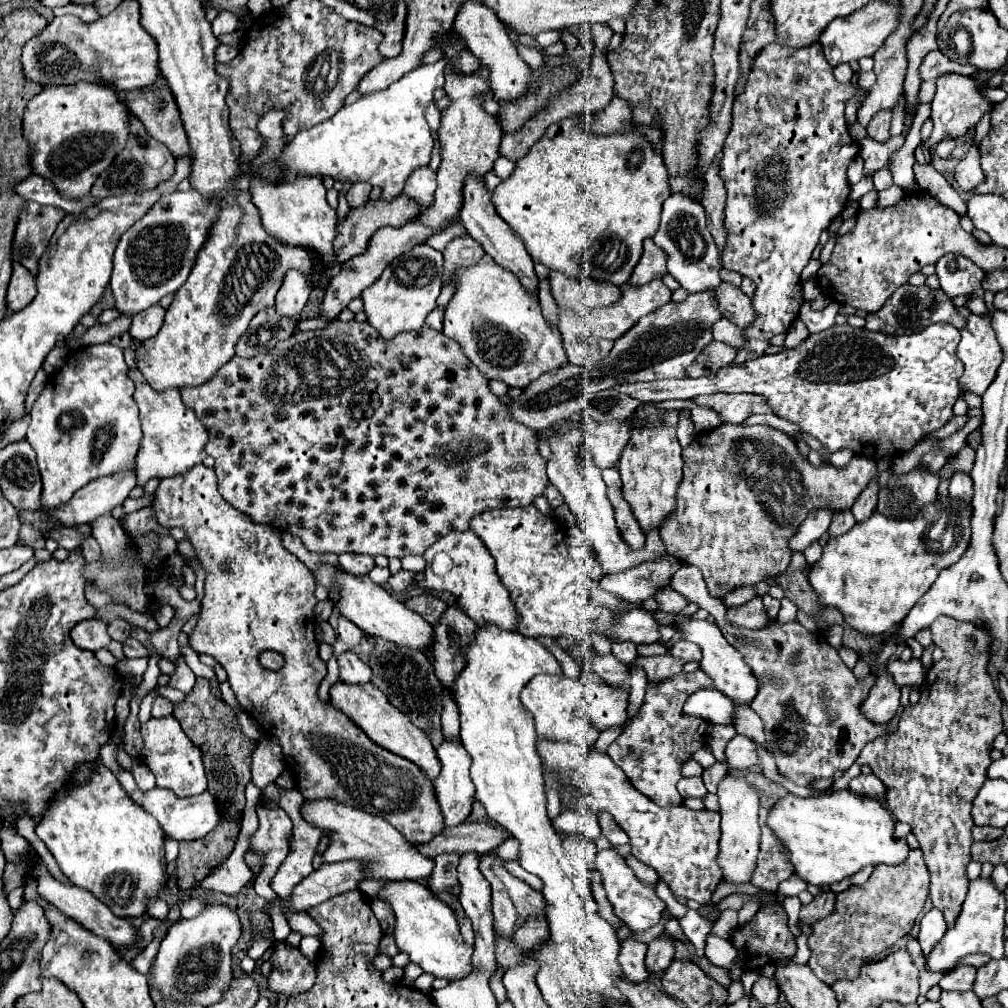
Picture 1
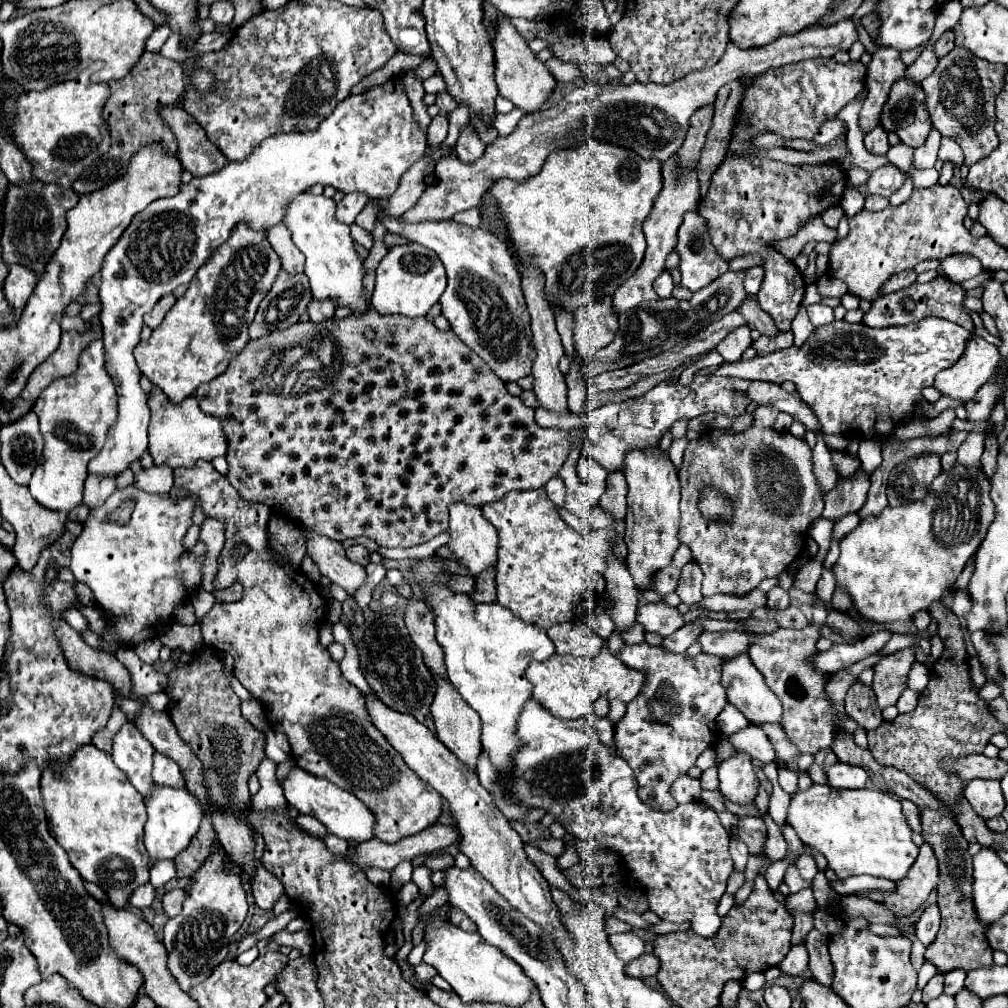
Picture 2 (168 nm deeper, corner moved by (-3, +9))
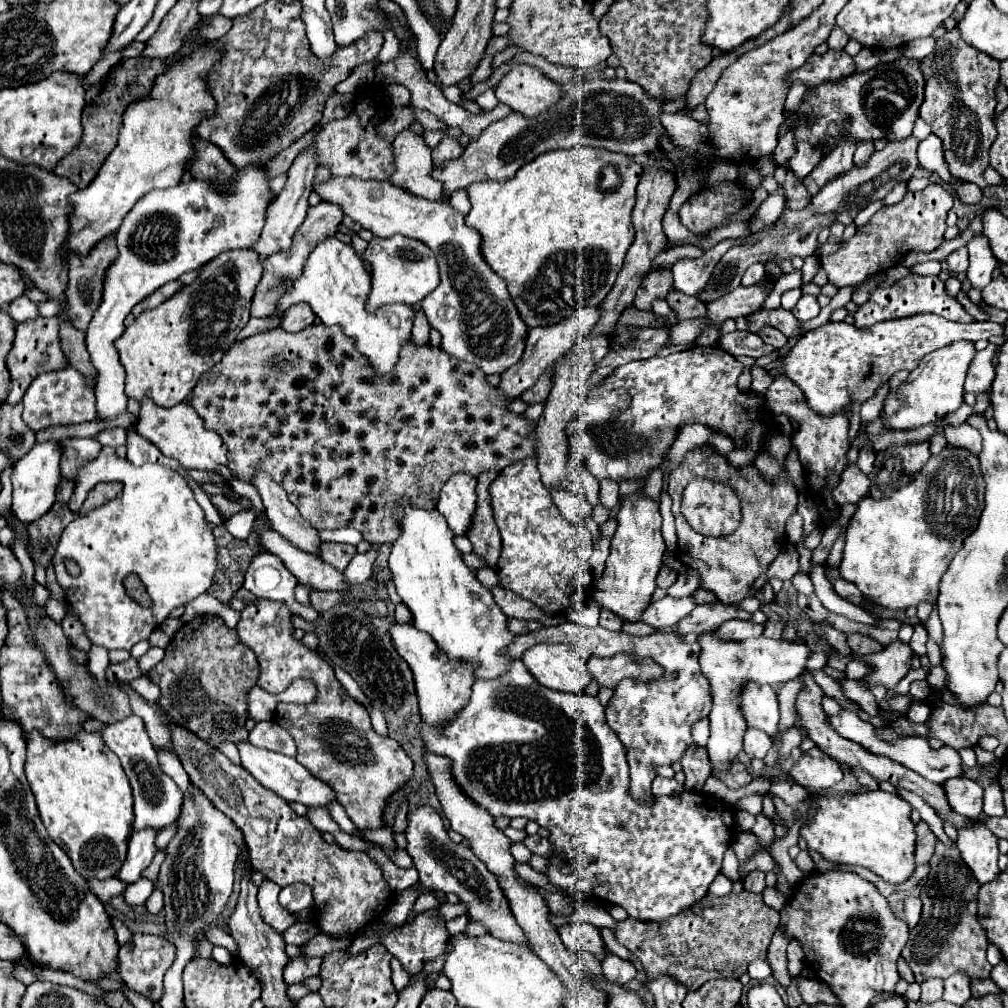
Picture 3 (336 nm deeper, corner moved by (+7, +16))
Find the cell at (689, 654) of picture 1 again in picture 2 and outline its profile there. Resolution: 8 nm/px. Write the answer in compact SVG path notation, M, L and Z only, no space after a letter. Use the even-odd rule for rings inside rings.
M706 631L698 637L698 643L702 645L704 653L732 659L736 655L748 653L748 647L756 643L756 637L752 637L750 633L740 633L740 631L728 631L728 633L708 633Z

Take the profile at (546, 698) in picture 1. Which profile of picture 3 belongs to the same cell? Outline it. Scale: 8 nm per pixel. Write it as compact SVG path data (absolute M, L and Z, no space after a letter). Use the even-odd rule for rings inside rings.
M538 644L522 654L522 662L526 664L528 672L538 680L538 684L568 694L580 694L590 684L590 672L586 668L588 658L590 652L586 652L586 648L568 646L568 644Z

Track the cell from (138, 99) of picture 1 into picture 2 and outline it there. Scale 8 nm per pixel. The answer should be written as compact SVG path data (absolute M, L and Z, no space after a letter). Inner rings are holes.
M180 105L164 107L160 113L178 139L178 157L184 163L184 169L194 177L216 173L228 163L224 153L210 143L206 131Z

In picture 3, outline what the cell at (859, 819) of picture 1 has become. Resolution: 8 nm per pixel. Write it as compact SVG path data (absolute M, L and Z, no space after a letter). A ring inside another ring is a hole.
M884 790L840 792L830 796L816 796L808 792L806 800L798 804L802 820L800 836L810 850L822 854L834 864L856 864L872 870L890 884L900 884L914 872L914 824L910 820L912 806L898 794Z

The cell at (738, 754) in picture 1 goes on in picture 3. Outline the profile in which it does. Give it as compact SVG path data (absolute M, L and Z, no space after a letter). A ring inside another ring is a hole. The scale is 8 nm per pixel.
M748 728L744 734L744 752L750 758L764 758L766 752L770 750L772 740L766 736L766 732L756 730L756 728Z

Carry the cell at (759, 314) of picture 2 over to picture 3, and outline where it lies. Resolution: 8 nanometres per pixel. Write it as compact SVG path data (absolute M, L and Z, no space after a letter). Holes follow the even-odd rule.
M762 326L762 328L758 330L758 336L760 336L766 344L772 344L774 348L782 348L782 346L786 346L786 342L788 342L788 338L786 338L780 330L776 330L776 328L772 328L772 326Z

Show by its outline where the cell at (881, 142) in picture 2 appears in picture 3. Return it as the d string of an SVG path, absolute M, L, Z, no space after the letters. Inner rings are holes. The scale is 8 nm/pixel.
M862 140L862 142L858 144L858 148L856 148L854 164L858 164L858 166L866 164L866 160L872 156L872 152L874 152L874 142L872 142L872 140Z

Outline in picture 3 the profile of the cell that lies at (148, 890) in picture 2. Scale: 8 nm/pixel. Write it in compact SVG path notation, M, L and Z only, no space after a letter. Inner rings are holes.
M110 878L110 880L104 880L104 882L88 880L88 884L90 884L90 890L92 890L102 902L108 902L110 898L124 894L124 890L126 890L126 886L128 886L128 884L124 884L122 880L118 880L118 878Z

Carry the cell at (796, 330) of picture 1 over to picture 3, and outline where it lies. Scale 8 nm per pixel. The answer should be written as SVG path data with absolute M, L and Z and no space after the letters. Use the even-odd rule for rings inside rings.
M740 330L722 336L718 340L718 344L720 344L722 350L726 350L732 356L744 354L744 356L760 358L760 356L768 356L768 354L774 352L774 348L768 346L766 342L762 342L756 334L752 334L752 332L740 332Z

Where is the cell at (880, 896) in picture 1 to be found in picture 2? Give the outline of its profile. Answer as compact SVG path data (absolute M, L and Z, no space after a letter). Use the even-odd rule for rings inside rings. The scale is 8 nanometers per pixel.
M922 843L920 847L920 853L918 853L918 859L914 861L914 865L910 867L908 871L908 879L902 879L898 881L898 891L894 893L888 893L888 891L882 891L884 895L884 907L888 907L896 917L908 917L910 913L914 913L930 895L930 891L936 887L938 883L938 863L936 863L936 855L932 851L932 847L928 843Z

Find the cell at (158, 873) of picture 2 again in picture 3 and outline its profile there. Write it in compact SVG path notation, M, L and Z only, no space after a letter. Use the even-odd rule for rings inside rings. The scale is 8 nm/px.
M142 876L140 880L136 880L134 884L130 884L130 886L126 888L124 898L126 898L126 902L128 902L130 906L138 906L138 904L142 904L142 902L148 900L148 896L152 894L152 890L154 890L154 884L152 884L148 878Z

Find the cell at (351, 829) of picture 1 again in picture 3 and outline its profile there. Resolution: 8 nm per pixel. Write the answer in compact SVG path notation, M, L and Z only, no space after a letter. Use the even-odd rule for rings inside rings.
M242 742L242 744L236 744L238 750L240 750L240 760L242 760L242 766L268 790L272 790L274 794L278 794L280 798L284 798L286 802L300 802L308 808L312 806L322 806L322 808L328 808L330 804L336 802L336 794L334 790L330 788L330 784L318 780L316 776L312 776L296 758L290 758L290 756L284 756L284 754L278 754L278 752L272 752L272 750L264 750L264 748L256 748L252 746L250 742Z

